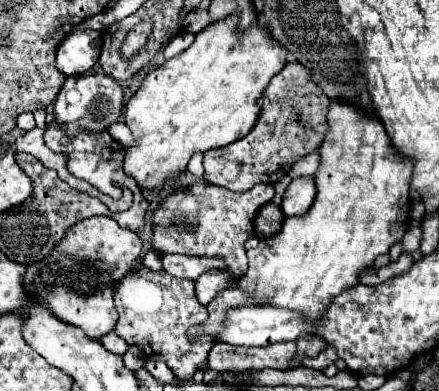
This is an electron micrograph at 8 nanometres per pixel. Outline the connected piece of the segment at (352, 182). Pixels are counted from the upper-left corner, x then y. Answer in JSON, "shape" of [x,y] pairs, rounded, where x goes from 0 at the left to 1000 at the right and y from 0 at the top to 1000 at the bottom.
{"shape":[[[752,263],[743,289],[747,335],[738,345],[738,366],[729,376],[729,427],[715,448],[720,463],[720,509],[711,529],[683,555],[651,555],[638,596],[597,611],[583,637],[565,637],[565,698],[547,714],[538,739],[515,739],[474,780],[474,816],[456,831],[437,831],[428,852],[437,852],[437,872],[456,857],[478,857],[487,877],[501,872],[501,847],[510,836],[515,806],[538,785],[647,785],[661,795],[688,801],[692,826],[715,826],[747,795],[761,760],[784,739],[815,729],[820,698],[856,668],[861,652],[888,642],[897,621],[916,611],[934,565],[934,524],[929,524],[929,473],[938,448],[938,417],[911,407],[893,381],[884,345],[866,309],[843,289],[815,289],[797,269]]]}

